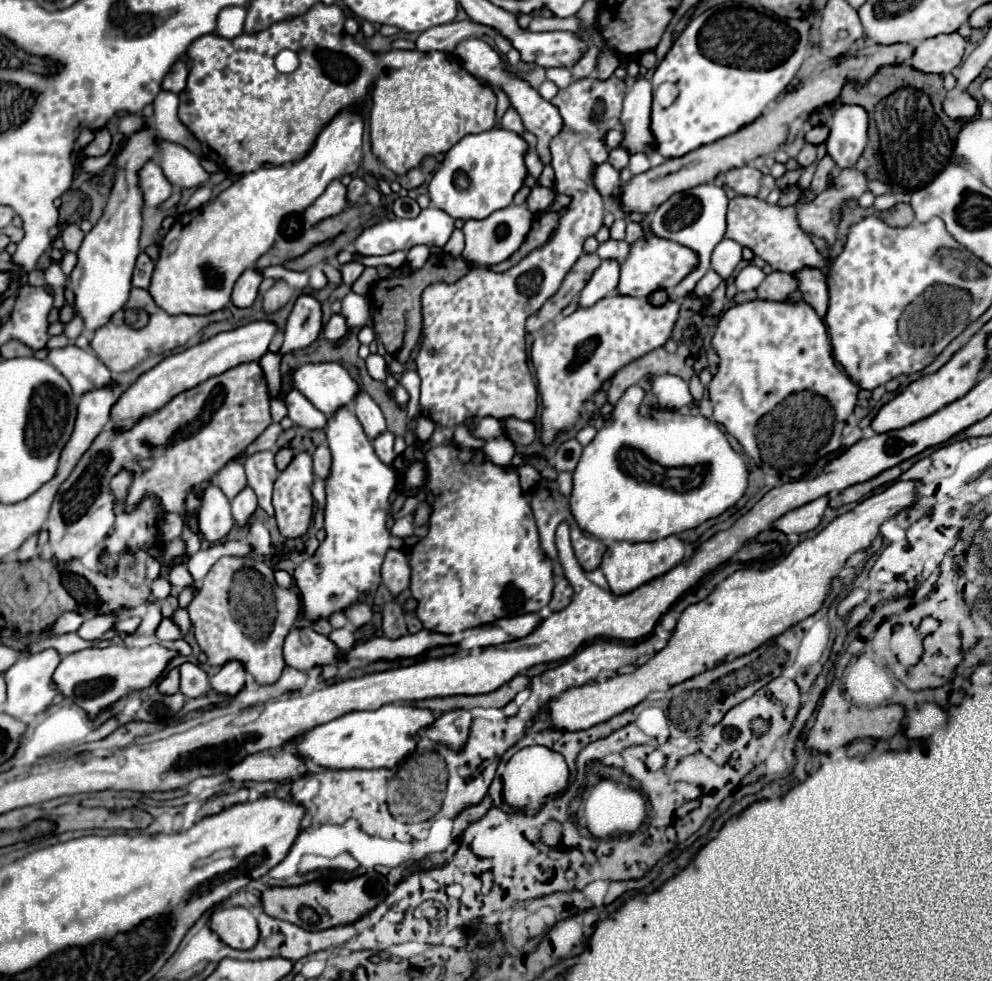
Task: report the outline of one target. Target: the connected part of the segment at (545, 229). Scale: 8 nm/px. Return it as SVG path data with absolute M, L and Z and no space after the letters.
M557 212L537 214L537 216L535 216L535 222L533 222L533 226L531 226L531 230L529 230L529 234L525 236L525 240L523 240L523 244L521 244L521 248L519 248L513 256L509 256L507 260L503 260L501 264L491 266L491 270L503 272L503 270L511 268L513 264L517 264L521 258L525 258L533 248L539 248L541 244L545 244L545 242L549 240L551 232L553 232L555 226L557 226L557 218L559 218Z

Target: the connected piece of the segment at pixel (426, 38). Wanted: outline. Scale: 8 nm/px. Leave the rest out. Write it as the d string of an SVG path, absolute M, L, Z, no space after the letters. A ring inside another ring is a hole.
M455 22L455 24L441 24L441 26L433 26L429 30L425 30L419 38L417 38L417 50L421 52L431 52L431 50L439 50L439 52L453 52L453 48L469 38L469 36L477 36L477 34L489 34L495 36L497 32L491 28L485 28L481 24L475 22Z

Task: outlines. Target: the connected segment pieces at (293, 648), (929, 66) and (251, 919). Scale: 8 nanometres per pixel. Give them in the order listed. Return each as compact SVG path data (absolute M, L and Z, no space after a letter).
M293 628L283 646L285 664L297 670L333 664L337 654L337 646L327 636L317 634L313 628Z
M957 32L923 40L915 46L915 52L907 60L907 64L917 68L919 72L945 76L963 60L965 44L965 38L961 38Z
M217 908L209 918L209 928L231 948L247 950L257 944L259 928L255 916L243 908Z

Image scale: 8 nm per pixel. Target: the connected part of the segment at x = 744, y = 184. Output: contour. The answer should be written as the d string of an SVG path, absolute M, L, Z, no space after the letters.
M749 164L741 168L731 168L729 172L725 172L725 182L737 194L757 196L757 198L767 198L771 188L775 188L773 176L765 176L755 166L749 166Z

